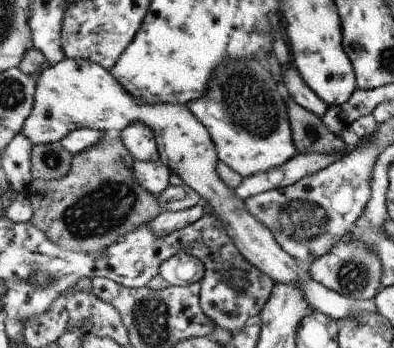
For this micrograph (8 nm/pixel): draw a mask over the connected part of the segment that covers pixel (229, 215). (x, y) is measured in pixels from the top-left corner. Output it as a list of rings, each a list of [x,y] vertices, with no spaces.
[[[64,58],[55,65],[49,64],[40,71],[37,79],[39,86],[35,95],[35,109],[20,132],[32,141],[33,146],[61,142],[61,139],[80,128],[92,128],[103,133],[113,130],[121,133],[132,124],[143,123],[152,129],[156,137],[160,161],[179,175],[188,187],[199,193],[203,203],[207,203],[209,209],[222,222],[243,258],[265,273],[274,284],[296,288],[308,301],[312,312],[320,312],[333,322],[339,323],[346,318],[360,317],[365,313],[376,313],[373,299],[357,300],[352,296],[343,296],[313,280],[307,268],[277,244],[267,225],[259,223],[244,209],[244,201],[234,195],[234,191],[225,185],[216,171],[217,153],[207,127],[196,119],[196,115],[187,105],[138,102],[113,77],[112,72],[101,67],[101,64],[86,59]]]

